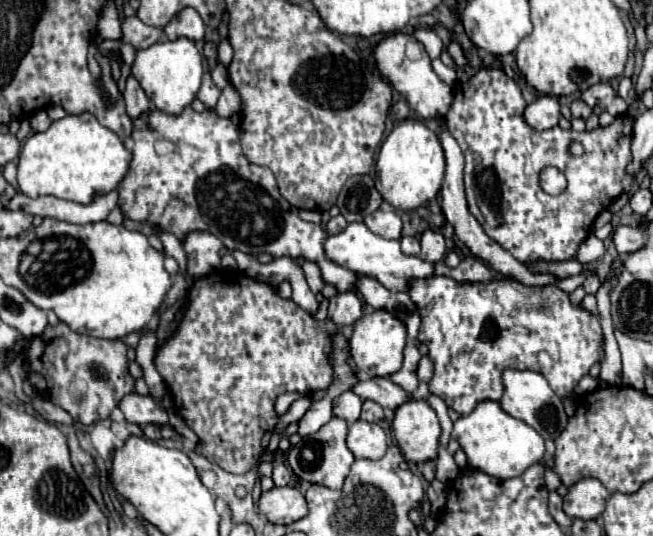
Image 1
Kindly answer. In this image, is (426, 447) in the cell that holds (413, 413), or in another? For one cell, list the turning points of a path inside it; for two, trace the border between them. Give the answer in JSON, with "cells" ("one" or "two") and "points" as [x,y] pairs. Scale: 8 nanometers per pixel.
{"cells":"one","points":[[429,444]]}

